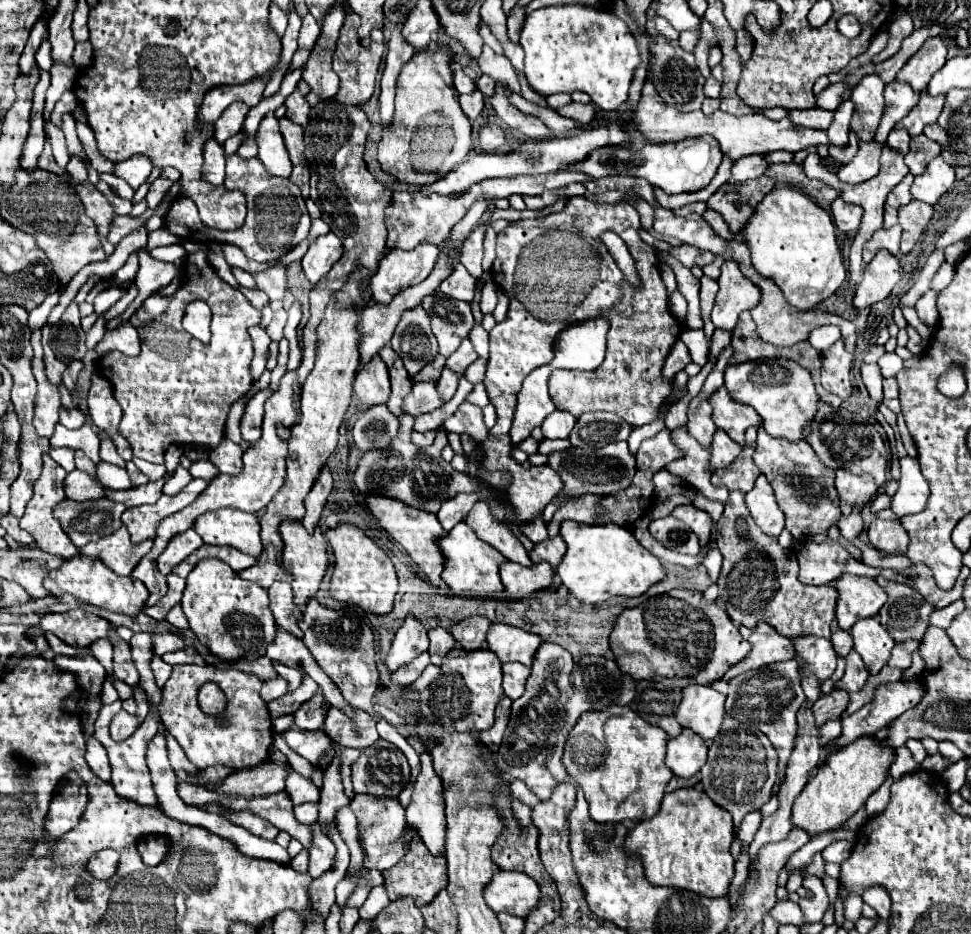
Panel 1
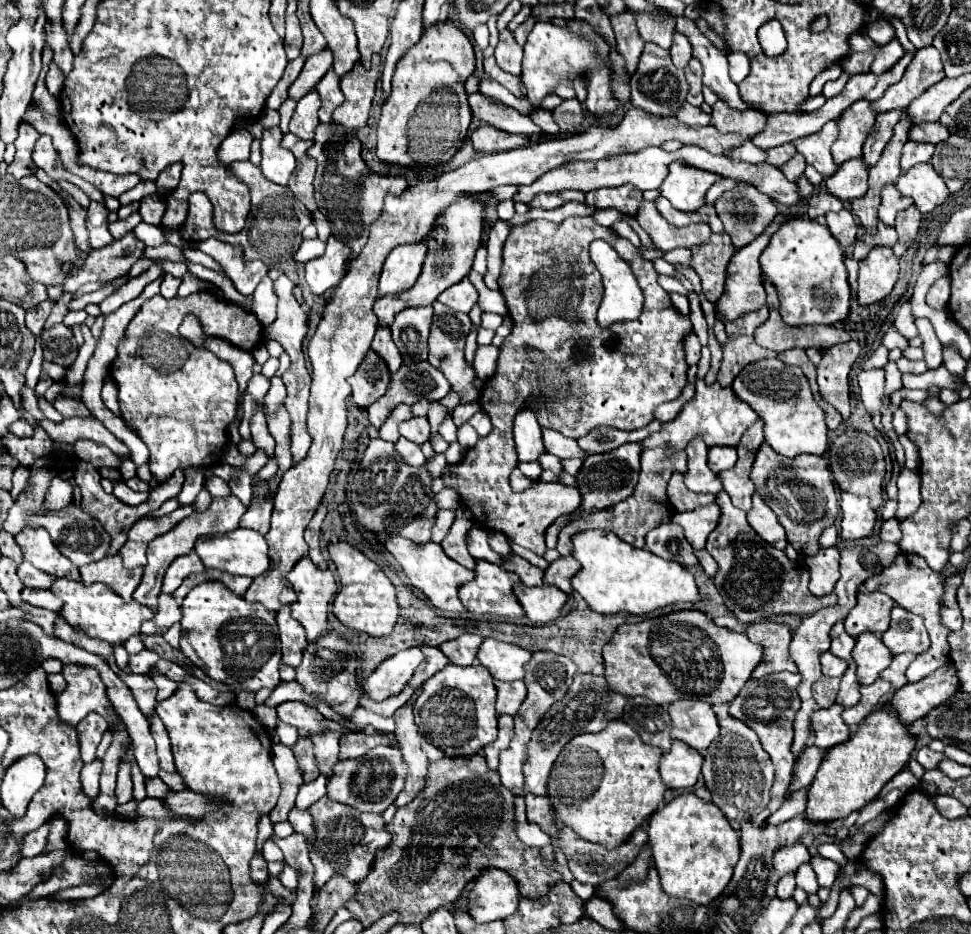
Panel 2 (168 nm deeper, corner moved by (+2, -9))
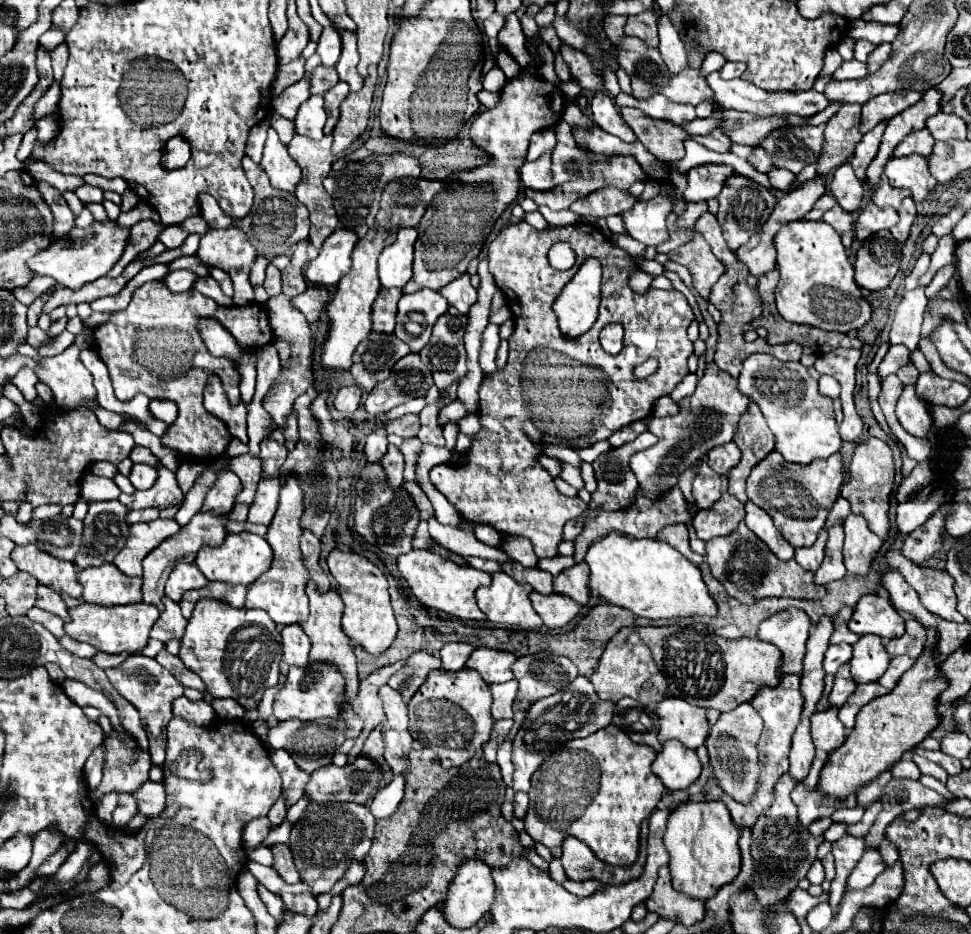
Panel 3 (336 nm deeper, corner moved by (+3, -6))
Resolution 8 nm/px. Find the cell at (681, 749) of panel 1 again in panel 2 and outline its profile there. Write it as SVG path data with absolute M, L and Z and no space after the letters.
M674 740L670 752L662 756L660 774L668 788L692 788L700 776L704 758L688 744Z

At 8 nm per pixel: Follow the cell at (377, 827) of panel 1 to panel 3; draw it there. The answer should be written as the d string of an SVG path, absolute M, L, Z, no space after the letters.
M309 803L303 817L293 825L289 847L295 857L295 867L301 881L309 885L317 897L331 891L331 887L343 877L353 859L361 861L371 849L375 829L375 817L365 805L357 803Z

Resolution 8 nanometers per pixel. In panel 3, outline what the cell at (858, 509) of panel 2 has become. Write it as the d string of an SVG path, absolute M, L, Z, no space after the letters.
M849 515L845 519L845 545L843 545L843 559L845 567L851 575L867 577L871 563L881 549L883 541L871 533L867 521L859 515Z

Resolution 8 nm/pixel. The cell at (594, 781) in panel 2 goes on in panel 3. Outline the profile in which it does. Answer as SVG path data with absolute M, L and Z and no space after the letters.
M609 725L605 729L599 729L599 733L593 733L585 739L573 739L565 743L555 755L551 755L547 761L539 765L535 775L531 777L531 789L529 789L529 809L523 817L525 831L545 847L551 849L553 857L561 857L563 839L575 837L583 841L597 859L609 865L629 867L635 863L639 853L639 823L649 817L661 795L663 795L663 783L657 775L651 771L651 763L655 759L655 751L647 745L633 743L621 729L615 725Z

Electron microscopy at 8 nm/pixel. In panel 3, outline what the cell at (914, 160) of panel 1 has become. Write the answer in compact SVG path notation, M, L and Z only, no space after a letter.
M921 129L921 131L915 131L915 133L909 133L893 151L893 157L907 157L907 155L923 155L923 157L929 157L931 155L931 149L935 145L935 139L931 137L931 133L927 129Z

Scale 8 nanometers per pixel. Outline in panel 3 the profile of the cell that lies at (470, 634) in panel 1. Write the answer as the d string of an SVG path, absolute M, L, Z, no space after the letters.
M447 643L441 651L439 651L439 659L443 663L445 671L459 671L465 667L467 657L471 655L473 645L469 643Z

